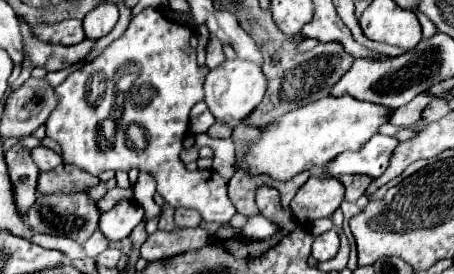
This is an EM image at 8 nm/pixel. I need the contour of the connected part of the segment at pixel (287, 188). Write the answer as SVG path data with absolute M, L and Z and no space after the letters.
M306 171L306 173L300 173L300 175L296 175L296 179L290 179L288 183L276 183L274 181L274 189L278 189L280 191L280 201L282 201L282 205L284 207L288 207L290 205L290 201L292 201L292 197L296 195L296 191L308 181L308 177L310 177L310 173Z

